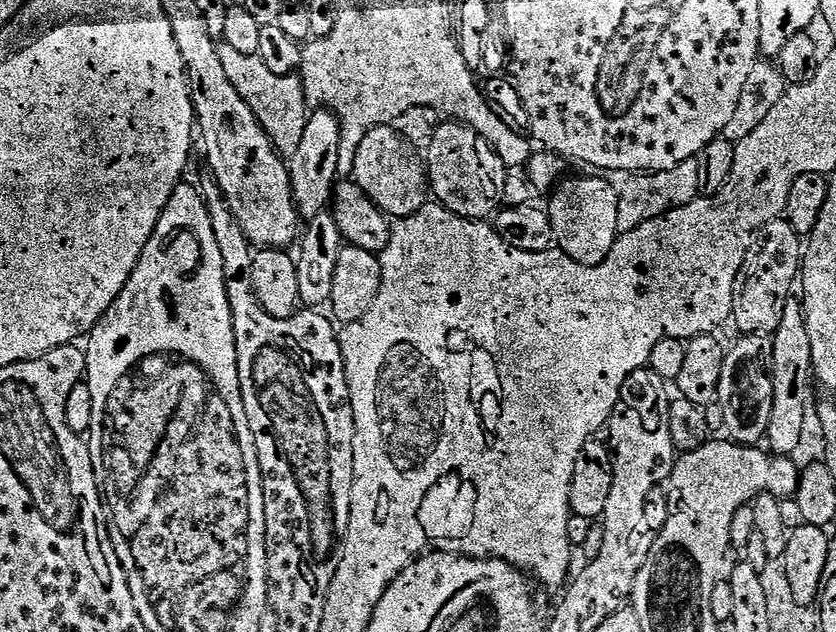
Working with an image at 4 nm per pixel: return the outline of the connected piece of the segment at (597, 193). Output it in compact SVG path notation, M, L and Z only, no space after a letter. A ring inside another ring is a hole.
M592 174L589 180L565 179L551 193L552 201L546 204L555 247L560 247L564 251L561 253L567 259L576 264L583 264L585 268L601 264L610 254L618 235L616 227L617 193L606 181L599 180L596 176L599 175Z

